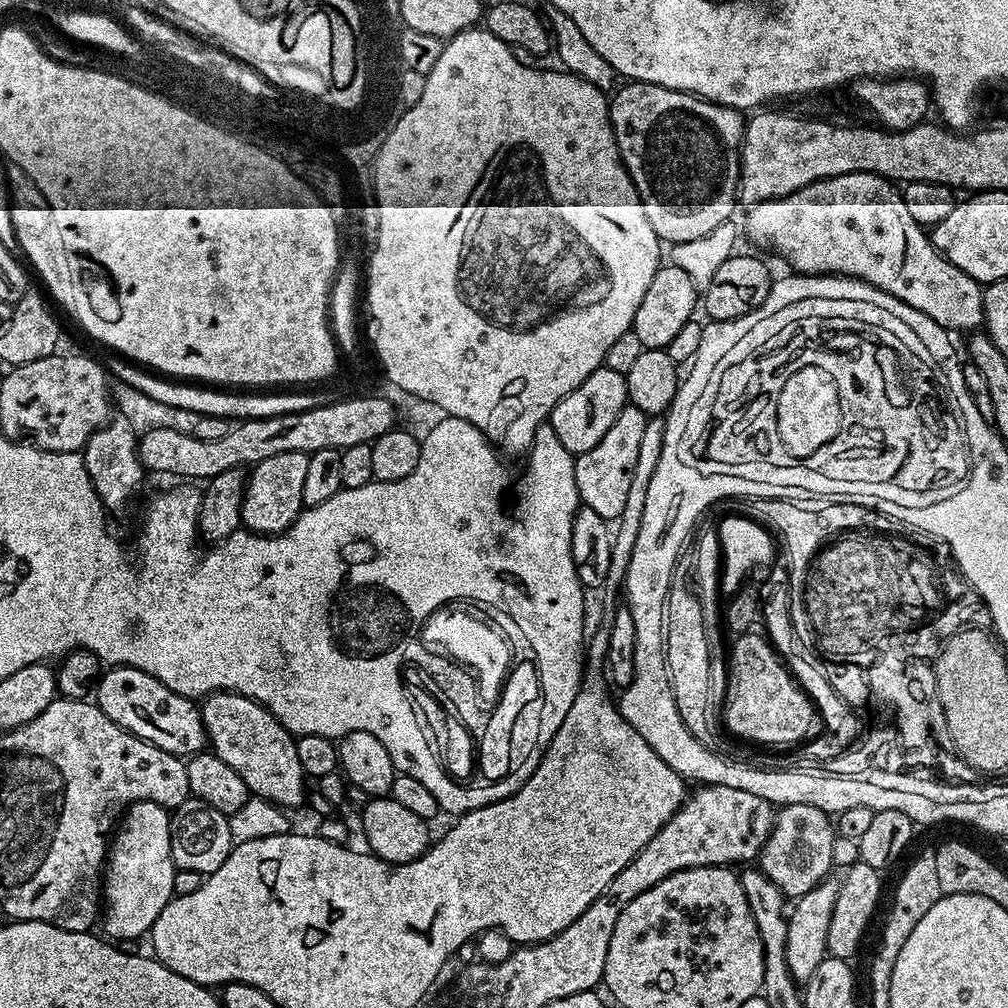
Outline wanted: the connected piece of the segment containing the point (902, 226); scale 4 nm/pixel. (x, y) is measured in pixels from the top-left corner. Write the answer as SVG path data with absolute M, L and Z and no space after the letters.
M855 172L854 174L831 176L825 180L814 182L802 190L791 192L789 196L779 196L773 200L759 200L757 204L751 205L751 207L747 209L747 212L748 217L744 220L744 228L748 231L749 238L760 248L773 248L773 250L792 267L789 269L791 269L793 273L806 276L831 274L834 276L850 276L854 279L861 280L872 287L876 287L878 290L885 291L886 294L893 295L894 298L900 299L914 310L920 310L922 314L926 314L927 318L932 318L938 326L951 330L956 334L957 332L968 334L983 325L984 288L977 280L970 278L970 274L966 274L962 270L955 268L955 266L933 246L931 235L925 231L921 224L914 222L914 218L910 218L910 213L906 210L906 202L904 201L901 189L897 187L893 181L883 180L881 176L875 176L869 172Z

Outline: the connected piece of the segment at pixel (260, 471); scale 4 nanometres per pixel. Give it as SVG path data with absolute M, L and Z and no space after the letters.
M287 452L286 454L274 454L274 458L266 458L254 465L244 486L244 501L240 515L243 527L247 531L258 532L261 536L275 536L278 532L285 532L300 517L301 511L305 507L302 486L306 486L308 458L309 453L306 452Z

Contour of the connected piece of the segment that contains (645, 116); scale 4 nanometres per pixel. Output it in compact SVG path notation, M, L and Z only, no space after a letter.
M628 82L625 85L625 88L617 87L615 89L615 92L617 91L616 97L613 95L610 100L612 133L620 151L620 160L624 163L624 168L628 171L628 177L631 178L633 186L636 187L637 194L640 195L640 201L646 210L646 218L650 218L650 226L654 226L657 236L669 245L681 244L682 242L690 242L694 238L702 238L706 234L710 234L710 230L714 230L714 226L722 226L722 222L732 220L734 216L732 211L738 208L740 147L744 145L745 117L740 117L743 115L737 109L716 104L713 100L703 100L701 96L695 96L693 92L683 92L666 86L639 82Z

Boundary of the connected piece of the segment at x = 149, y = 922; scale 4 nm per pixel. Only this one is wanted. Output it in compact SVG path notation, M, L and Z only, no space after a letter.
M149 800L132 804L123 813L108 846L102 869L102 924L105 937L140 940L151 933L158 914L172 899L175 862L171 856L169 809Z

